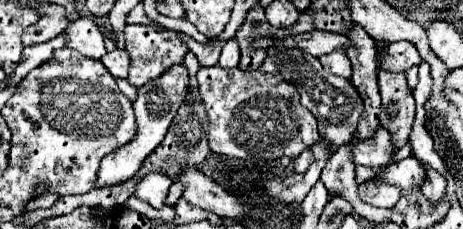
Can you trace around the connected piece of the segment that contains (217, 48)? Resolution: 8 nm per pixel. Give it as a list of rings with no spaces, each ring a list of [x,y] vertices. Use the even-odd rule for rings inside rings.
[[[183,35],[183,41],[189,45],[189,49],[197,55],[201,65],[215,65],[219,61],[219,53],[221,53],[221,45],[201,45],[195,39],[191,39],[189,35]]]

